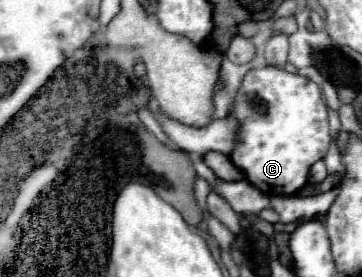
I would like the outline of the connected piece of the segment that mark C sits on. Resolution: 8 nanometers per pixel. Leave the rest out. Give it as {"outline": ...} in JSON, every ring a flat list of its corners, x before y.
{"outline":[[275,67,251,69,231,111,241,123,241,143,231,153,231,161,267,195,295,195,307,183,311,165,323,159,331,145,327,103,321,89,297,73]]}

